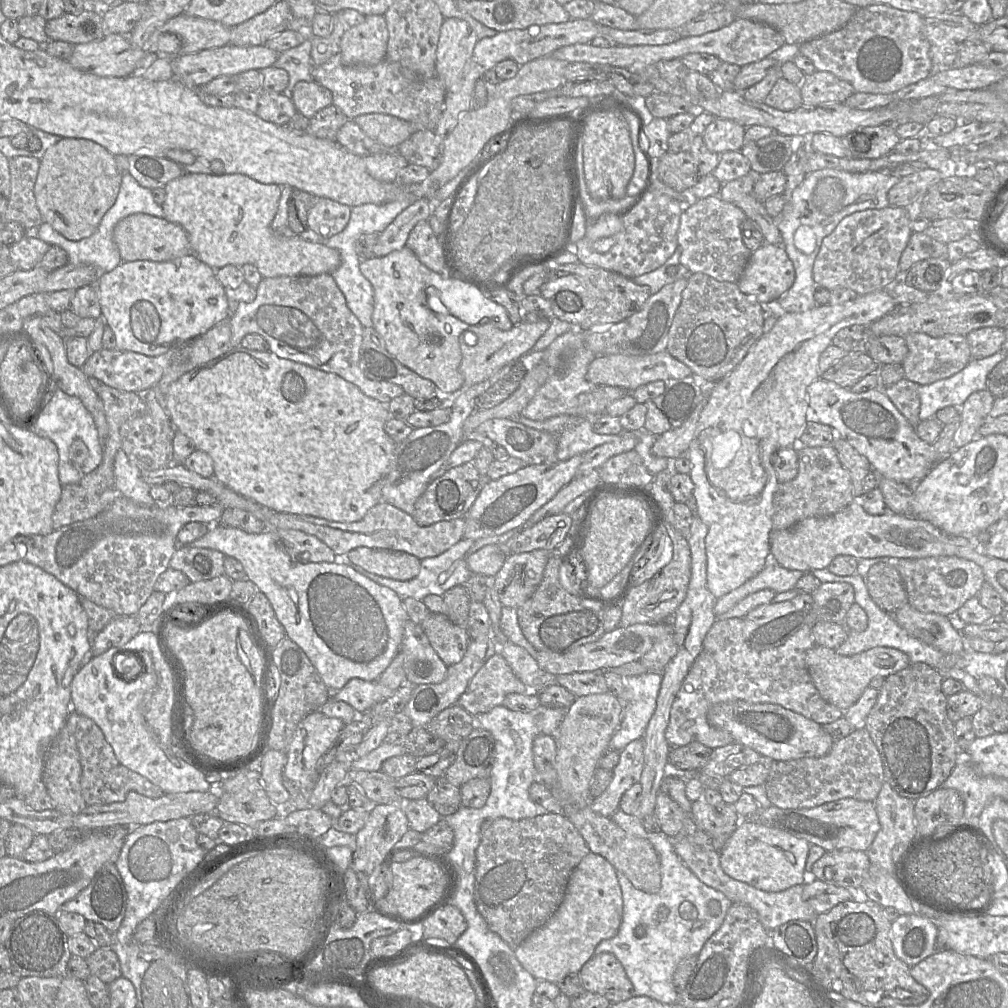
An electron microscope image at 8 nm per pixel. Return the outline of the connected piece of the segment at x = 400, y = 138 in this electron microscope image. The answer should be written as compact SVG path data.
M362 114L353 121L368 137L389 149L397 149L413 133L410 122L387 114Z

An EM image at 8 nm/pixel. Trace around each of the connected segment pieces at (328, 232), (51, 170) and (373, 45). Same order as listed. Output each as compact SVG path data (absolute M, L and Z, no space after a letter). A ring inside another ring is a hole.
M318 198L308 213L308 229L323 238L330 238L346 227L350 214L351 207L329 198Z
M62 138L40 159L34 185L35 201L43 222L68 240L89 237L115 203L122 177L123 171L115 156L100 144L84 138Z
M366 15L362 23L347 28L340 42L344 65L373 66L386 58L389 33L384 15Z

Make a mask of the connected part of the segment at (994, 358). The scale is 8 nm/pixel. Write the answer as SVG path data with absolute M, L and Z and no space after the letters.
M1001 350L986 358L972 358L964 369L953 376L932 384L919 385L920 421L934 418L944 407L959 409L972 393L986 390L988 374L1006 354Z

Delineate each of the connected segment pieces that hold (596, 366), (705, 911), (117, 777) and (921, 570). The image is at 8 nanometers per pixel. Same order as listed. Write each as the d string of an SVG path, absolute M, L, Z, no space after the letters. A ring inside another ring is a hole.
M665 350L656 354L643 356L623 354L596 356L596 358L589 364L586 379L593 385L620 387L628 392L632 392L641 385L657 380L668 381L682 379L690 375L692 375L691 369Z
M617 810L611 818L627 833L647 839L653 845L660 858L661 889L656 894L646 893L636 888L623 873L616 872L623 898L622 922L617 935L601 941L595 948L594 954L608 952L619 960L633 984L635 996L647 996L664 1004L677 1003L678 994L673 984L673 976L678 965L687 957L700 953L707 940L723 924L733 903L722 892L707 886L690 871L675 852L673 841L663 831L648 832L638 816L628 815L622 810ZM684 901L692 903L696 908L697 917L695 919L685 920L680 916L679 906Z
M71 711L66 720L66 728L74 736L77 744L82 768L80 778L81 793L87 806L122 802L128 792L131 791L152 799L157 799L164 795L160 787L118 762L112 747L93 720L76 711Z
M956 556L888 559L898 571L908 597L908 604L923 613L949 616L970 598L977 597L985 582L983 570L976 563Z

